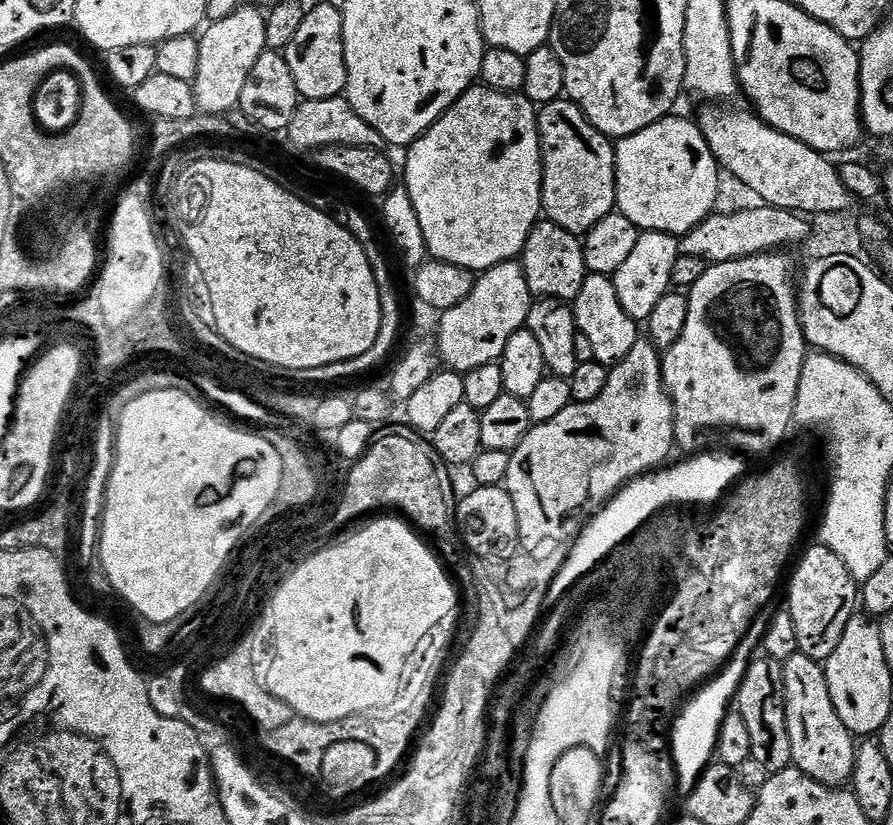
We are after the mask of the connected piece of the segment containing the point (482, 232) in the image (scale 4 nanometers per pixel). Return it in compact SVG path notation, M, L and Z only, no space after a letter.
M473 86L444 113L440 119L432 123L432 127L413 142L407 149L408 161L402 164L402 184L410 194L410 202L414 202L414 210L418 210L418 222L422 222L422 234L426 238L428 256L433 260L441 260L454 266L469 268L473 274L485 272L487 268L498 266L504 260L517 259L524 251L524 243L530 230L541 219L542 190L544 189L544 162L540 159L540 122L537 105L523 94L495 92L492 88Z

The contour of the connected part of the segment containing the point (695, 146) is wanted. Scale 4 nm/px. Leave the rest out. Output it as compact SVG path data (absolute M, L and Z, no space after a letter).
M669 114L664 119L638 130L632 136L615 141L616 149L616 208L641 232L665 232L681 238L712 215L717 207L718 180L721 167L700 133L699 123L683 120L677 114Z

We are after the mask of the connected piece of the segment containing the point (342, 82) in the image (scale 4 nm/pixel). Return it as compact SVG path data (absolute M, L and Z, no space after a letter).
M332 4L309 7L302 18L302 26L298 26L298 34L294 34L290 44L282 49L286 66L290 66L290 74L294 74L294 86L298 86L300 95L305 100L345 95L348 75L344 57L343 21L344 13L337 5L336 8Z

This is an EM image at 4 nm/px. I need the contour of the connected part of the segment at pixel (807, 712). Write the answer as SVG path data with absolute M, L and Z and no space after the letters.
M795 652L784 665L784 709L790 730L792 764L801 768L820 784L844 786L851 781L856 757L857 737L838 718L834 701L830 698L830 686L826 686L826 674L821 661L806 658Z

